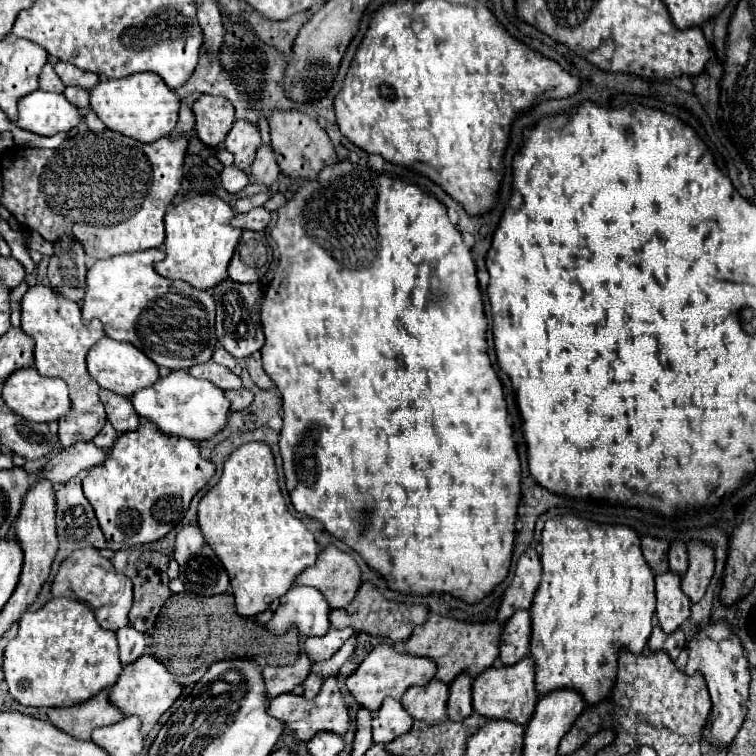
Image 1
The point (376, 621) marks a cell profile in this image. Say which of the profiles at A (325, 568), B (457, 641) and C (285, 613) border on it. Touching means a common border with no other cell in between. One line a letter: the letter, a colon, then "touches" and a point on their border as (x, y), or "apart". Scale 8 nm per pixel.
A: touches (352, 599)
B: touches (415, 628)
C: touches (329, 618)

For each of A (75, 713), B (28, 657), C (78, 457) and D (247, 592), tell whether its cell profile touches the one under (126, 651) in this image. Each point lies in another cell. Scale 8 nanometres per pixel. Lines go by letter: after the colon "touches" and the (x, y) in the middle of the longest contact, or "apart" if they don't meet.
A: apart
B: touches (118, 649)
C: apart
D: apart

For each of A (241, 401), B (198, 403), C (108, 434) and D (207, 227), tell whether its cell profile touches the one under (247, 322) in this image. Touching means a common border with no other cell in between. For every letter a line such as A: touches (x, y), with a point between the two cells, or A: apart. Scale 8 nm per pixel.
A: apart
B: apart
C: apart
D: touches (219, 282)

